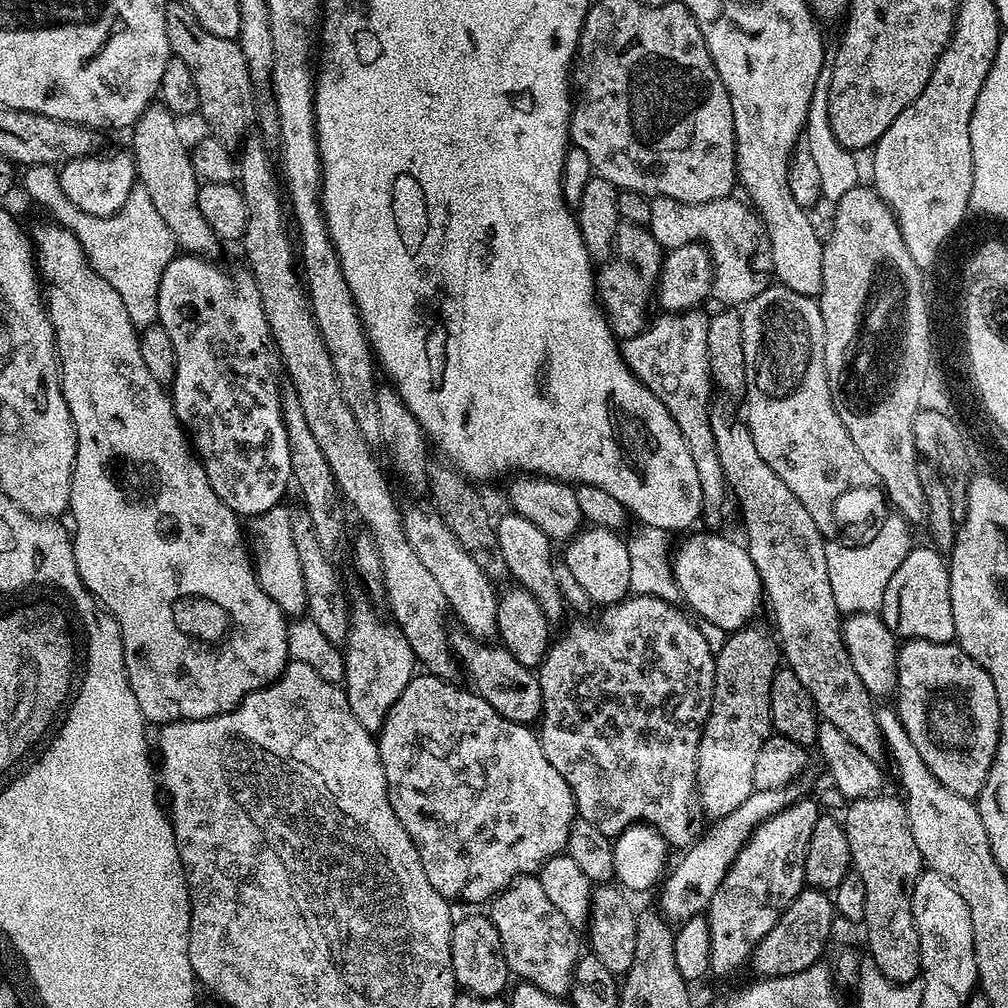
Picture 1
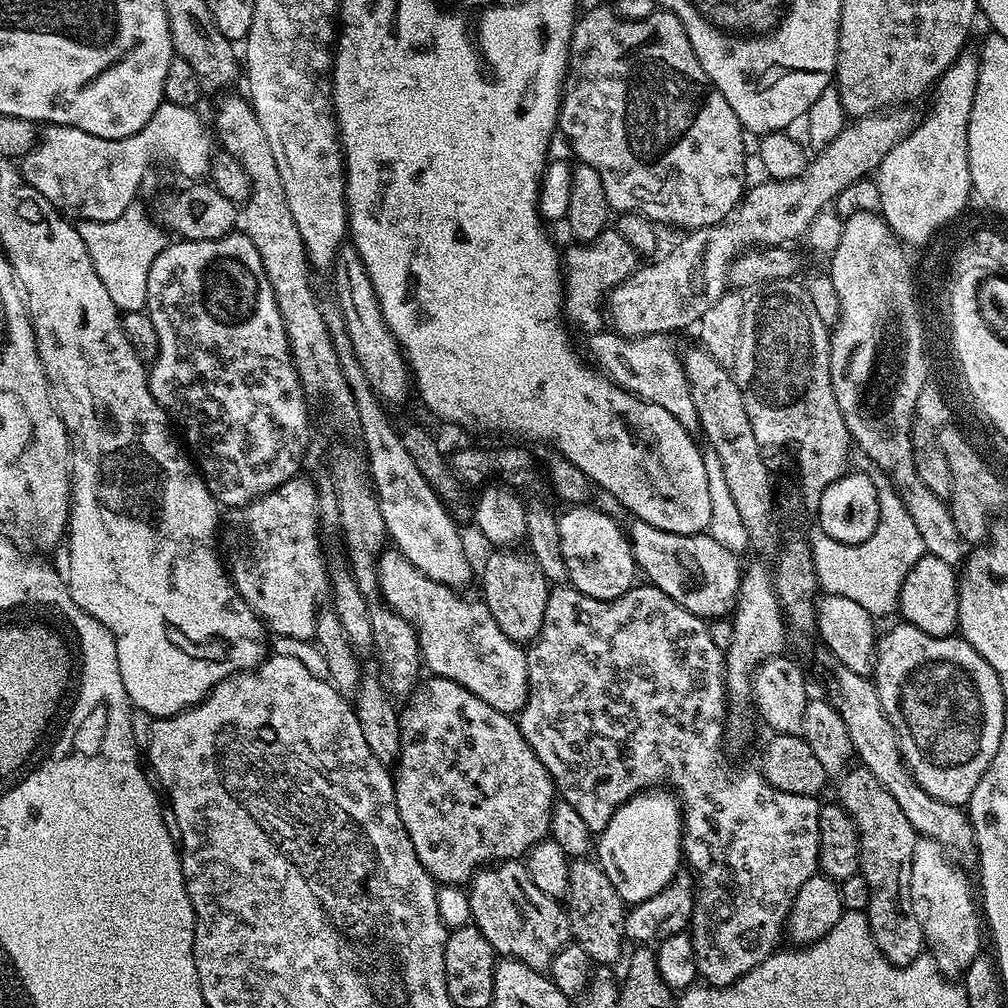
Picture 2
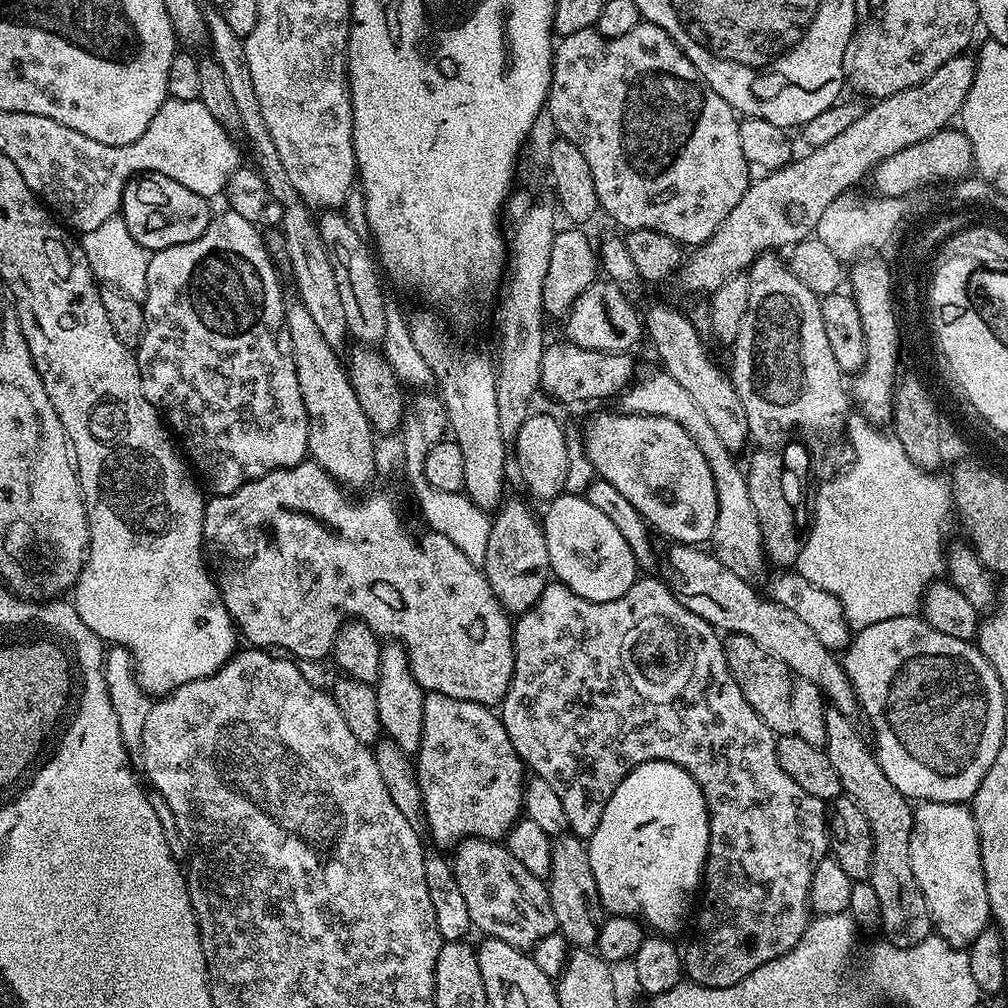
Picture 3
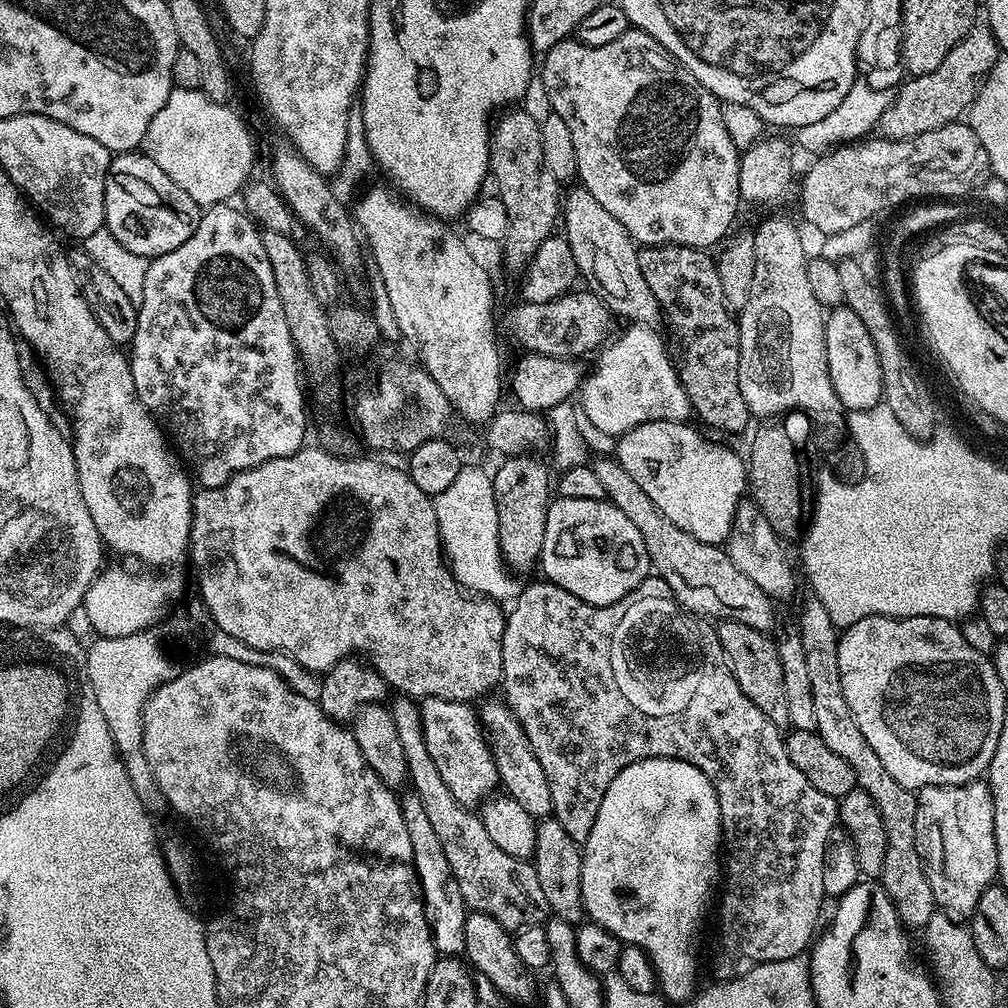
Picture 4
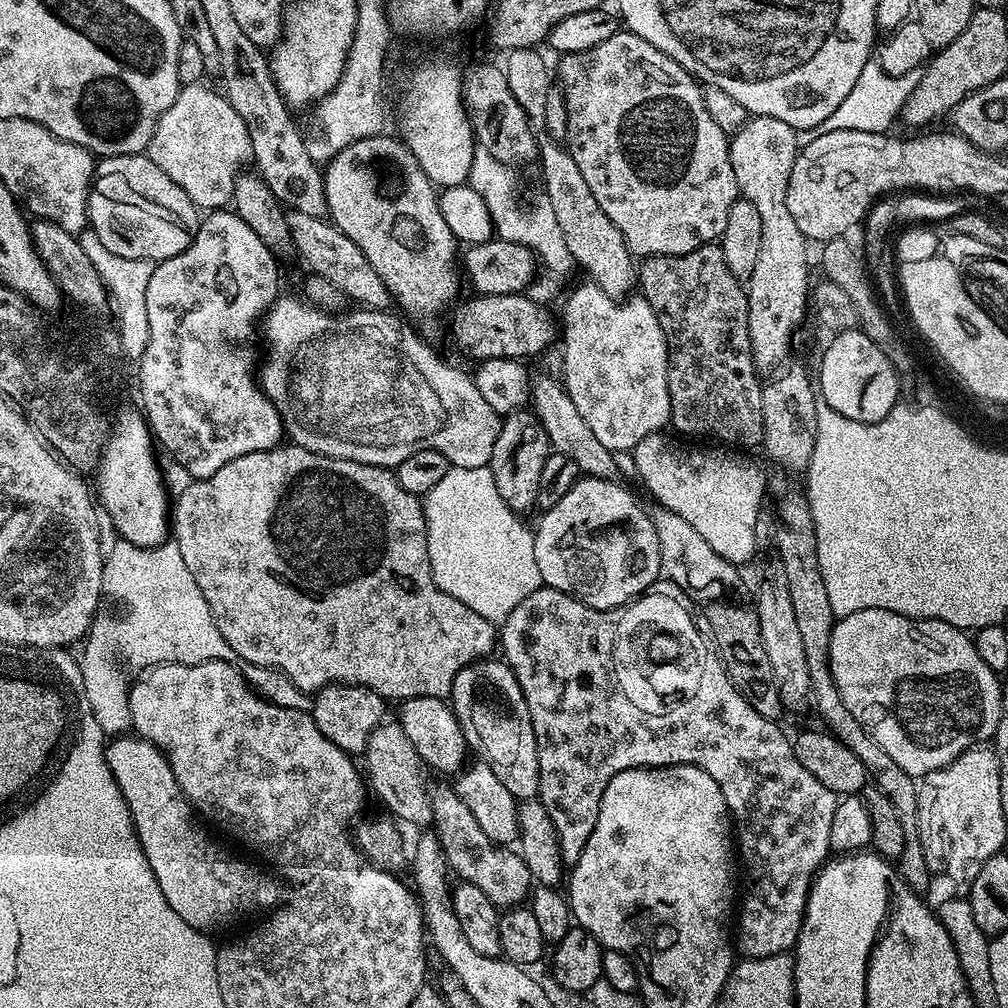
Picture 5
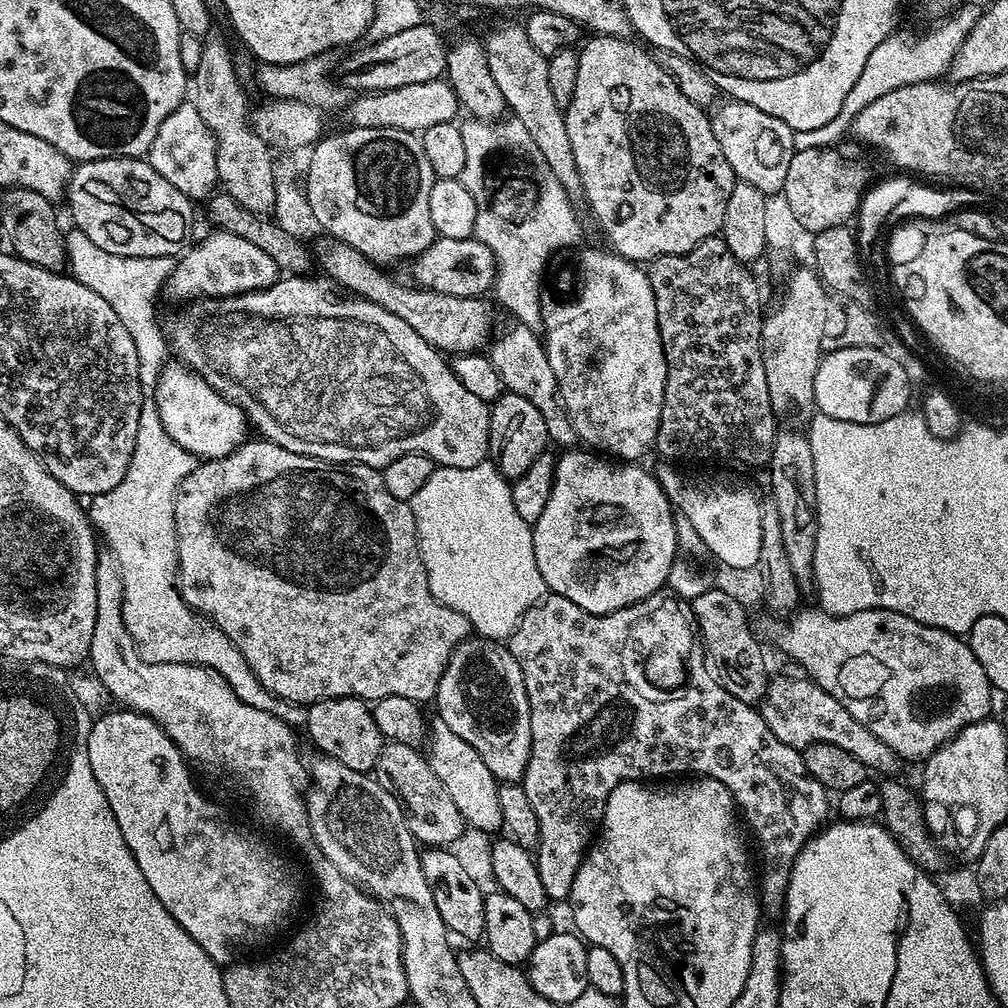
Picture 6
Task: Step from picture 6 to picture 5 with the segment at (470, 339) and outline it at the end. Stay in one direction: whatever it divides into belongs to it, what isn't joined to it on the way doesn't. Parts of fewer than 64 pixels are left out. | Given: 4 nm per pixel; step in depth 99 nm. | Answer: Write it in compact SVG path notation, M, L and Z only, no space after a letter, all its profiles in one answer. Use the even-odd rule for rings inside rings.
M289 211L287 217L295 255L300 255L308 263L309 273L334 282L334 286L338 286L338 290L342 290L349 301L356 303L357 300L360 303L357 305L365 309L388 310L393 307L392 294L386 282L382 282L378 270L370 266L366 254L362 254L362 250L358 250L358 246L350 242L350 238L346 238L346 234L342 234L342 230L338 230L331 219L294 211ZM479 294L473 295L471 297L473 300L468 300L463 304L463 302L457 303L455 305L454 311L451 313L452 316L452 340L465 352L468 356L473 356L473 361L479 362L481 360L489 360L490 358L514 358L515 360L524 360L529 358L528 356L536 356L539 352L544 352L552 343L557 343L558 340L558 320L548 313L549 309L543 304L535 304L526 294L517 294L514 296L482 296Z

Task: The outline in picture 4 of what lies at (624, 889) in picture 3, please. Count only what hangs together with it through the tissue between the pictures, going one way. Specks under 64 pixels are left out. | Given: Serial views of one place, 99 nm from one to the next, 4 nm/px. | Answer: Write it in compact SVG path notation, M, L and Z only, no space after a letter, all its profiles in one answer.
M665 756L627 764L610 782L602 806L598 806L594 830L590 830L590 838L582 841L582 902L591 923L616 936L621 945L633 944L648 955L656 971L659 995L669 1002L687 1002L697 991L700 931L708 907L713 907L721 876L720 807L710 778L690 762Z

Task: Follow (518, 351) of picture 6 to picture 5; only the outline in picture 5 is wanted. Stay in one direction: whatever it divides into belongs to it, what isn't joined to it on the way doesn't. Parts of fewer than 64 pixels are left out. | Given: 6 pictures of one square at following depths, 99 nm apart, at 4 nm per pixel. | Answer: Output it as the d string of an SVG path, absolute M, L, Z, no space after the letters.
M552 376L535 377L532 380L530 393L530 408L536 413L540 425L546 430L548 442L552 452L566 454L566 458L572 459L580 468L581 473L597 476L603 480L613 479L617 474L617 457L590 430L590 425L583 420L582 414L578 414L578 406L570 398L570 394L564 389L563 383Z

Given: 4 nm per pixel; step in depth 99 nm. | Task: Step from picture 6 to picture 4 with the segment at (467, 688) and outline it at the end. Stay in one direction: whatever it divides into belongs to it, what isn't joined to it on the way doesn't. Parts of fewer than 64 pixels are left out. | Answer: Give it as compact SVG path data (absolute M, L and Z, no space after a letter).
M500 698L492 699L485 699L479 705L478 715L480 727L484 729L488 737L492 757L500 775L499 787L507 796L514 798L514 802L518 802L518 806L522 806L526 814L530 814L533 818L551 817L552 799L550 798L550 782L546 782L546 770L542 770L542 762L538 762L518 718L508 709L507 703Z

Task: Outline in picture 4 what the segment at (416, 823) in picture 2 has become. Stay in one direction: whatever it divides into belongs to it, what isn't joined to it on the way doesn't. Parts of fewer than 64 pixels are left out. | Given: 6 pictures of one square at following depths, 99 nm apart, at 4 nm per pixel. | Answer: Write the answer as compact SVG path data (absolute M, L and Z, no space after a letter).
M424 698L419 705L426 750L430 750L430 758L434 758L438 774L442 774L442 782L450 786L450 794L454 794L460 804L475 809L497 791L500 783L492 748L484 729L480 727L477 709L462 700L442 698Z

